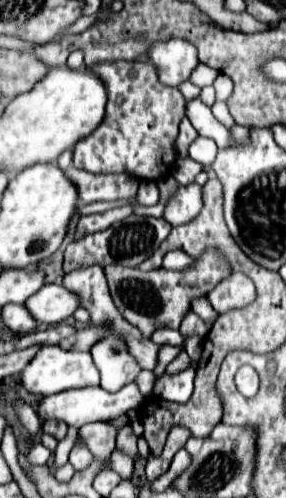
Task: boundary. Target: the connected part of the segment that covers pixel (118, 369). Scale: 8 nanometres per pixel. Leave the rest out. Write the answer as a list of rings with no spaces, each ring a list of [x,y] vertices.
[[[104,336],[92,346],[92,358],[102,378],[102,388],[108,392],[120,390],[140,374],[138,362],[130,356],[120,336]]]

